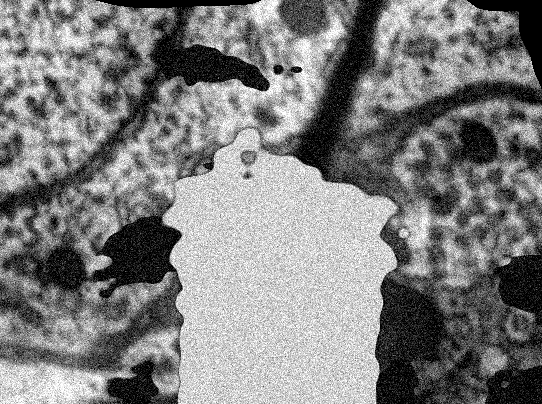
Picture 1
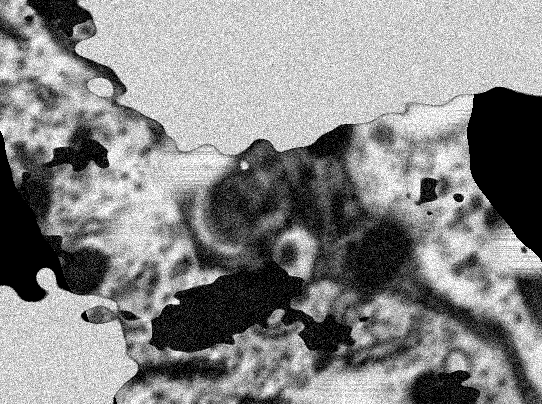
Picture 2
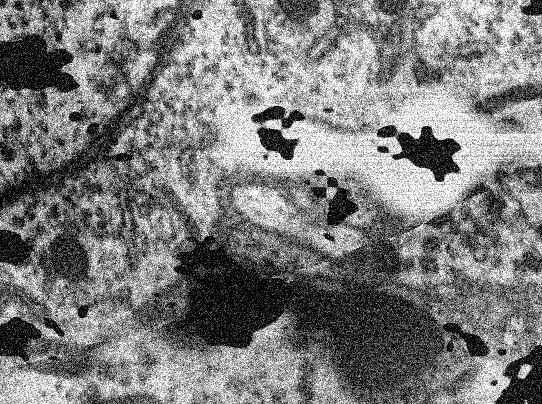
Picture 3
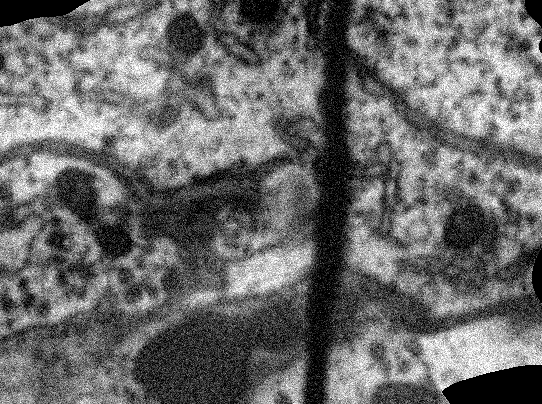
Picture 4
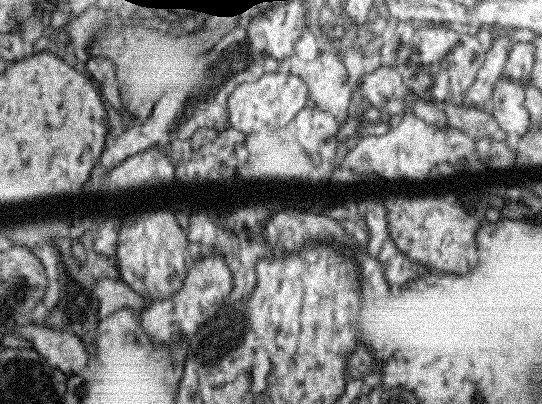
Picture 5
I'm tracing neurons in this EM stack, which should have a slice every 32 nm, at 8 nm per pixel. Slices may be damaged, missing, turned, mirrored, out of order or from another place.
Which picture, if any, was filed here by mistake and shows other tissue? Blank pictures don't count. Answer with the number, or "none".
5

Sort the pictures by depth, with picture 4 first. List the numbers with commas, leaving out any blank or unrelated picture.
4, 3, 1, 2

